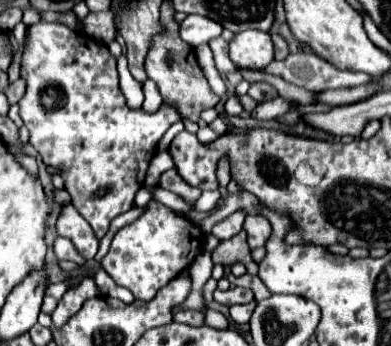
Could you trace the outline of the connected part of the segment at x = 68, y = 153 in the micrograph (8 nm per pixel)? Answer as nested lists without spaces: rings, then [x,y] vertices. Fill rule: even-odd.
[[[37,22],[27,28],[27,40],[21,54],[21,78],[27,84],[23,98],[19,100],[19,114],[31,132],[31,146],[39,152],[45,164],[63,164],[65,188],[73,198],[73,206],[91,224],[95,236],[101,240],[113,218],[133,208],[135,192],[143,186],[149,160],[157,150],[159,138],[179,120],[179,112],[161,106],[159,112],[147,114],[143,110],[131,110],[125,104],[125,96],[119,88],[117,60],[105,44],[91,40],[89,36],[75,32],[59,22]],[[101,186],[109,186],[111,192],[97,198],[93,192]]]

